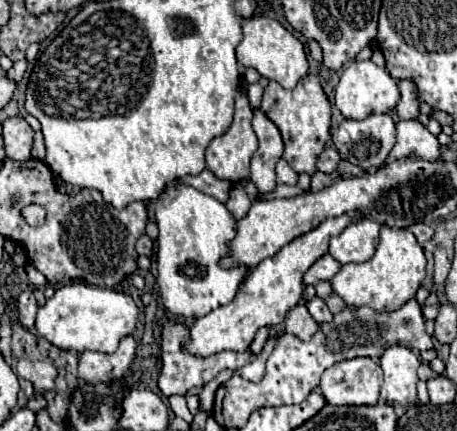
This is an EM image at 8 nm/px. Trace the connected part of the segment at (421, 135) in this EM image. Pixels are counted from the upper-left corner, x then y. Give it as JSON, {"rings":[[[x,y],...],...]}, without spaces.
{"rings":[[[418,119],[398,121],[396,129],[398,129],[396,145],[390,157],[386,159],[386,163],[394,159],[402,159],[402,157],[422,157],[428,161],[434,161],[440,157],[438,139]]]}

